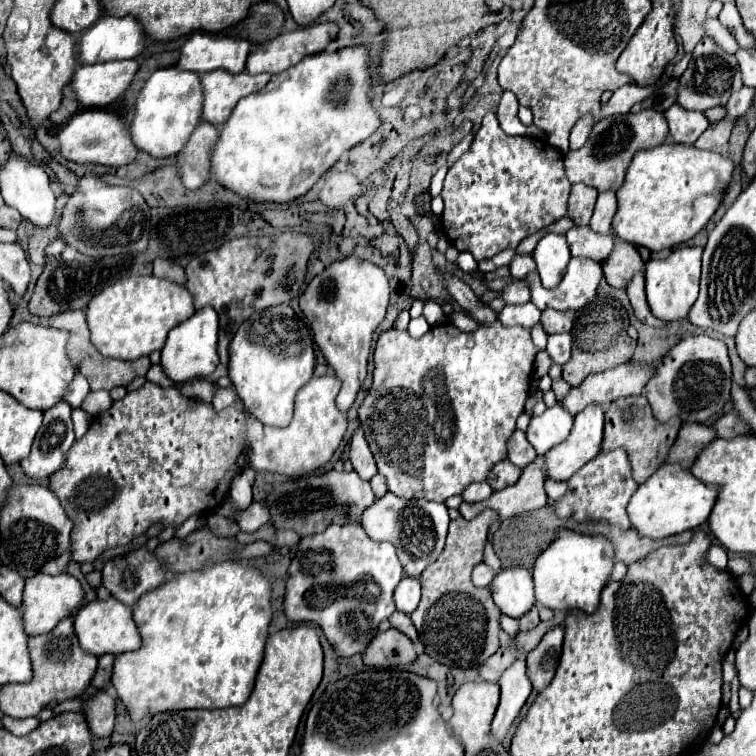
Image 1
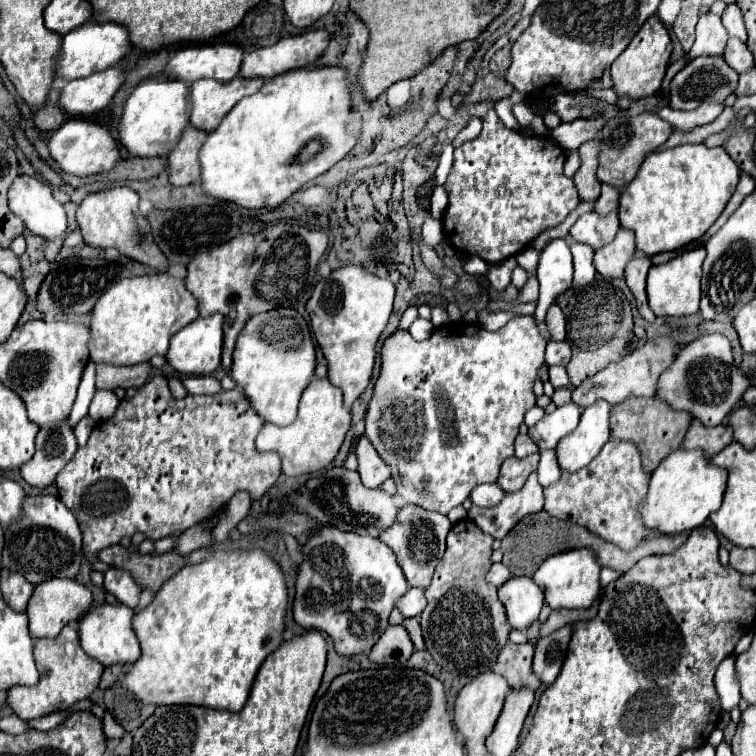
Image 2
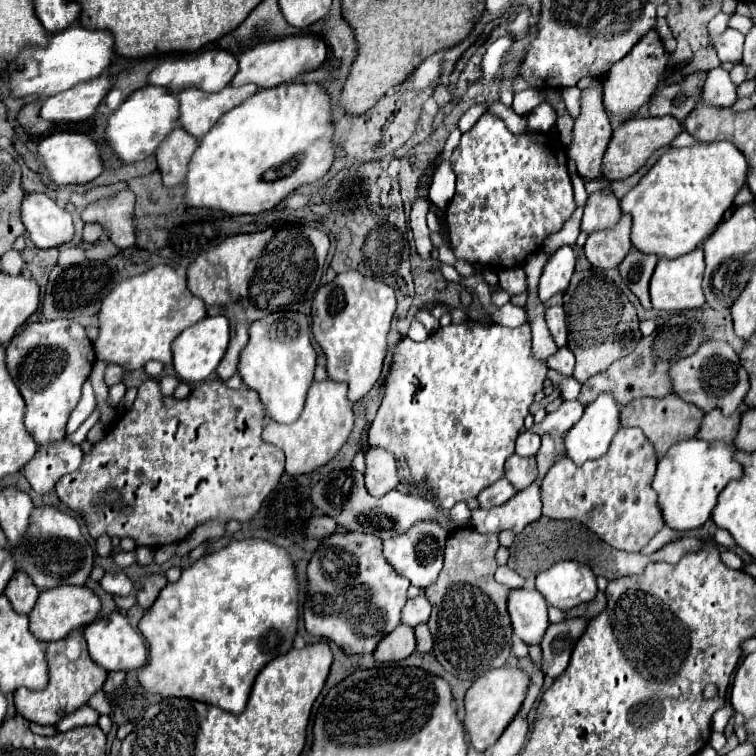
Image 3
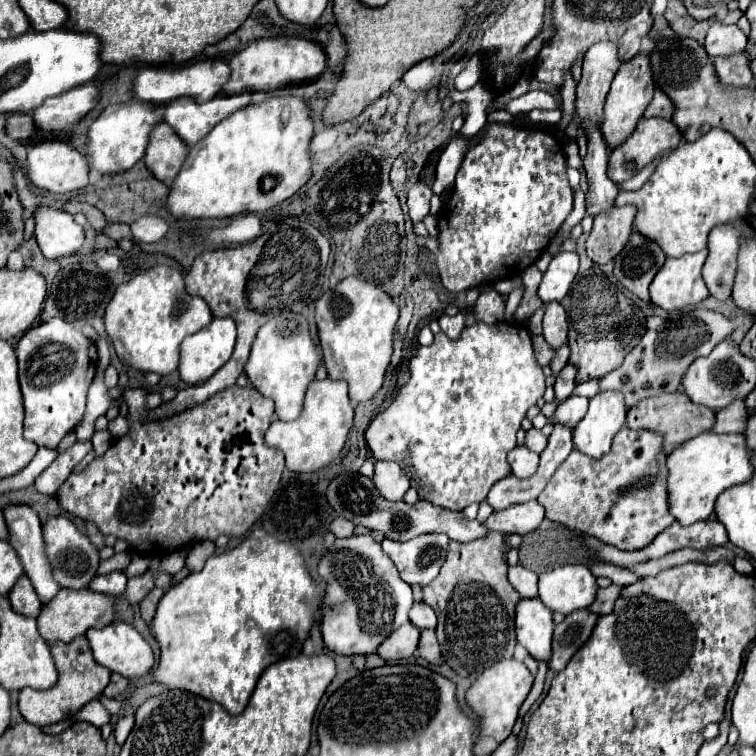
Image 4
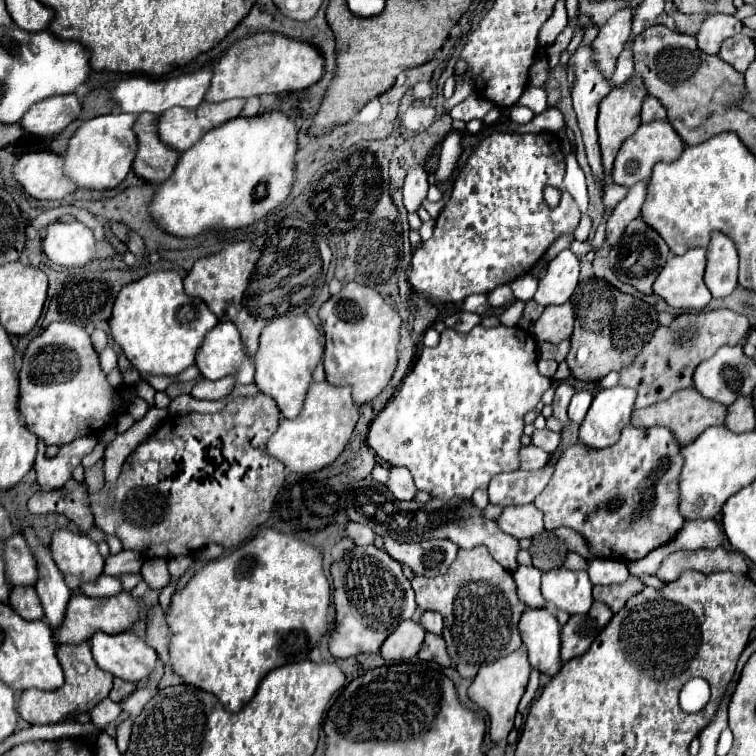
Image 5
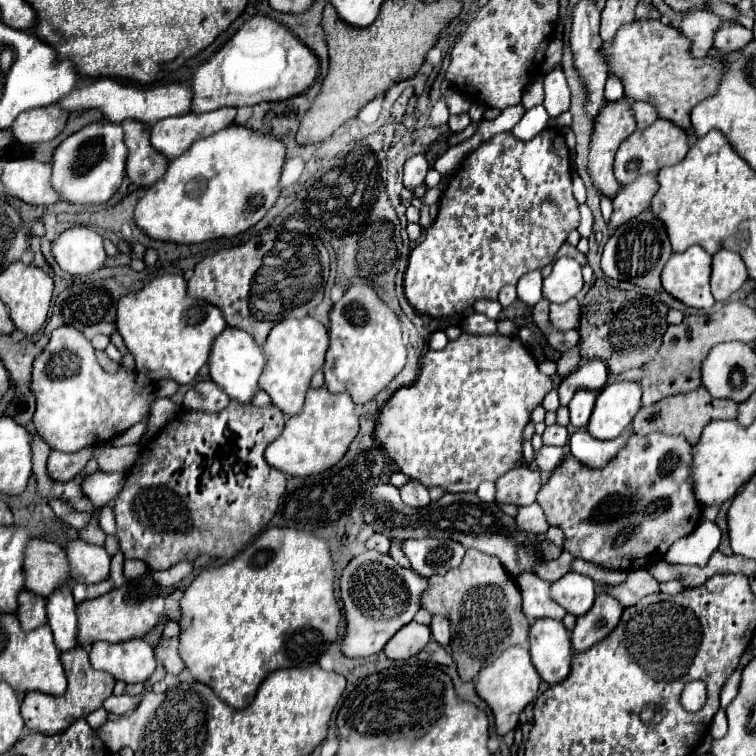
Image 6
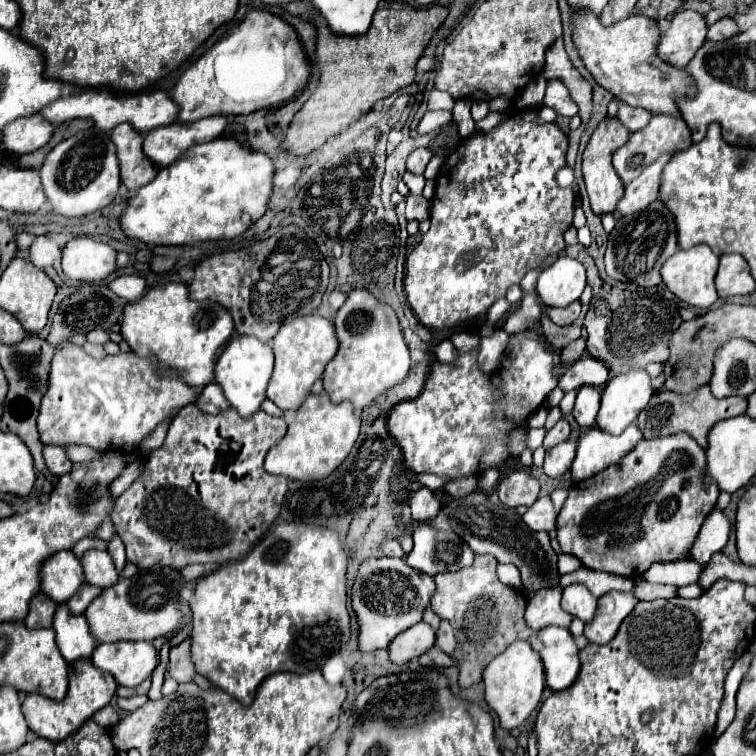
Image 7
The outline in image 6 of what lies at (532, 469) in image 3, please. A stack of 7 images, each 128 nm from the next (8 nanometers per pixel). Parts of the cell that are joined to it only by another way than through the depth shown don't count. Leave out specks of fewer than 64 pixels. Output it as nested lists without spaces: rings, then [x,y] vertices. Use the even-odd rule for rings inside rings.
[[[542,446],[538,452],[536,452],[536,464],[542,472],[548,472],[552,474],[560,464],[562,460],[566,458],[568,450],[566,448],[556,448],[556,446]]]

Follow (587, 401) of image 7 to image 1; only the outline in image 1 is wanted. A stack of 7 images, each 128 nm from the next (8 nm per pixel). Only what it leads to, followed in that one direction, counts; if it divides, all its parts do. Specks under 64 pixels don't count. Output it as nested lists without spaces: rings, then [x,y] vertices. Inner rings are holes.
[[[551,389],[544,393],[543,401],[548,410],[542,416],[532,416],[530,426],[526,430],[528,442],[534,446],[538,456],[544,456],[552,446],[564,442],[574,424],[574,416],[557,404],[556,396]]]

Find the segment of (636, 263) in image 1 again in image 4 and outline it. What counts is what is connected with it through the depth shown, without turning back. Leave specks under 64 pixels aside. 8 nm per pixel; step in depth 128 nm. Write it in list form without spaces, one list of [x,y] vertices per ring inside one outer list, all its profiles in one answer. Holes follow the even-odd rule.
[[[614,206],[606,212],[600,212],[594,216],[594,228],[590,232],[590,238],[586,242],[586,250],[591,260],[596,264],[610,262],[620,248],[628,242],[628,236],[632,232],[636,216],[636,206]]]

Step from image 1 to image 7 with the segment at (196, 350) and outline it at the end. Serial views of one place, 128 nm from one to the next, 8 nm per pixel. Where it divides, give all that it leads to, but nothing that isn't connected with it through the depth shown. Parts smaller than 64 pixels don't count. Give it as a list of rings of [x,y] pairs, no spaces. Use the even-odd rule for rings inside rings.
[[[234,334],[218,358],[216,382],[222,384],[224,396],[228,398],[230,406],[234,406],[242,418],[250,418],[260,410],[266,398],[266,388],[268,388],[272,370],[274,370],[274,352],[270,344],[260,342],[254,336]]]

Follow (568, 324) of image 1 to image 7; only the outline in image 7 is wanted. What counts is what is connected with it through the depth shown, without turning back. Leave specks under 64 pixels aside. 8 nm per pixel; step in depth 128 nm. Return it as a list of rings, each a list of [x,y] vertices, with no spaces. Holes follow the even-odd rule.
[[[572,302],[572,304],[564,306],[564,308],[550,308],[550,310],[548,310],[550,320],[552,320],[554,324],[558,324],[558,326],[568,326],[568,324],[572,324],[572,322],[578,318],[578,314],[580,314],[580,302]]]

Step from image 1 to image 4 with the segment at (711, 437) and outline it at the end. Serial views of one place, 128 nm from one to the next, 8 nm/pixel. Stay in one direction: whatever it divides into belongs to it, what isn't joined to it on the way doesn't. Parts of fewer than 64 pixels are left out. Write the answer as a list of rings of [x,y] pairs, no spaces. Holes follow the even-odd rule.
[[[736,400],[728,408],[722,408],[716,412],[716,424],[712,430],[742,434],[746,430],[746,422],[748,422],[746,404],[744,404],[744,400]]]

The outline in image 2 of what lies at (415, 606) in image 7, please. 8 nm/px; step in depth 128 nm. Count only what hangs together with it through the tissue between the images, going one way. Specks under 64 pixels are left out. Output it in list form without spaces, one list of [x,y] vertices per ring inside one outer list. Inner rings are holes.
[[[324,526],[318,534],[310,536],[302,548],[304,562],[300,564],[296,580],[294,620],[306,630],[322,630],[334,640],[334,648],[342,656],[368,654],[376,640],[388,628],[388,616],[400,596],[408,590],[408,582],[402,568],[396,562],[394,552],[372,536],[356,536],[354,532],[342,532],[338,528]]]

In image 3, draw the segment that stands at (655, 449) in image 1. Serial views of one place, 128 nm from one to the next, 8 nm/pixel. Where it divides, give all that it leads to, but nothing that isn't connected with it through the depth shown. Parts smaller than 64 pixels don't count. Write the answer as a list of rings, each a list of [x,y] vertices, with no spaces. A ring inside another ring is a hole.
[[[670,394],[670,396],[664,396],[664,398],[632,400],[630,404],[626,404],[622,408],[622,414],[620,414],[622,426],[638,426],[638,428],[642,428],[642,432],[654,444],[658,458],[662,458],[672,444],[676,444],[680,440],[694,438],[698,434],[698,430],[700,430],[702,418],[704,418],[704,412],[700,412],[698,406],[684,402],[676,394]]]

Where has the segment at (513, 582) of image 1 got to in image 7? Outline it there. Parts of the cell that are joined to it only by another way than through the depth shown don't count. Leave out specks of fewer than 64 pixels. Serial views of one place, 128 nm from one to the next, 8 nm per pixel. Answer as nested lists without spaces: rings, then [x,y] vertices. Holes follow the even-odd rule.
[[[544,628],[544,632],[536,632],[532,646],[544,660],[546,684],[552,692],[562,692],[576,682],[580,656],[568,628]]]

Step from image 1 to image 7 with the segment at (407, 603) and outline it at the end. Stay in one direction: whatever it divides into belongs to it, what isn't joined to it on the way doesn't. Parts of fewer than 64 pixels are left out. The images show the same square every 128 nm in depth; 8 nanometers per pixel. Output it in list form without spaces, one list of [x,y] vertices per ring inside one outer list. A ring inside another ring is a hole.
[[[442,620],[440,628],[436,632],[436,646],[440,646],[440,650],[444,650],[448,656],[452,656],[454,650],[456,650],[456,644],[458,642],[456,642],[456,636],[454,636],[452,626],[446,620]]]

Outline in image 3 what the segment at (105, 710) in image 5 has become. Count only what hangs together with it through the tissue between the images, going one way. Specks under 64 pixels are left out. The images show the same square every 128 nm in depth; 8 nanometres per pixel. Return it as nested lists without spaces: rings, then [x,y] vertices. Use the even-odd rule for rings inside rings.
[[[88,704],[78,708],[76,712],[64,716],[64,720],[60,720],[60,724],[56,724],[58,730],[70,730],[74,726],[84,726],[84,724],[96,724],[98,722],[98,712],[94,708],[90,708]]]

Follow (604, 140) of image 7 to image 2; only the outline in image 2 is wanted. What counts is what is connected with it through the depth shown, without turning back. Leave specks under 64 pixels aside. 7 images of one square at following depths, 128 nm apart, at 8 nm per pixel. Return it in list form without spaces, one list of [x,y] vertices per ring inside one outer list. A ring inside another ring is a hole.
[[[654,14],[652,18],[646,20],[646,24],[640,28],[640,32],[632,38],[630,46],[614,60],[612,70],[610,70],[612,90],[618,96],[626,96],[630,100],[640,100],[644,96],[652,96],[660,88],[660,82],[662,82],[666,68],[668,68],[670,54],[672,54],[670,36],[668,36],[664,24]]]

